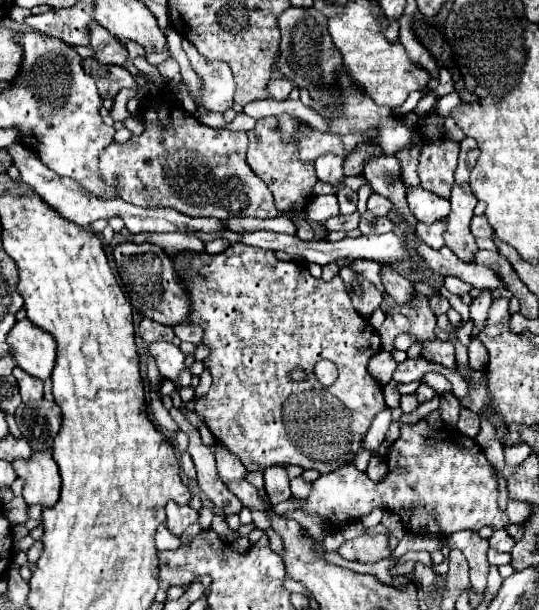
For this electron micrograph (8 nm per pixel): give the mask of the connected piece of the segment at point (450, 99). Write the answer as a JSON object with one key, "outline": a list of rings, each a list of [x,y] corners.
{"outline":[[[456,91],[449,93],[442,97],[437,103],[437,113],[441,118],[448,117],[454,108],[461,102],[459,95]]]}

